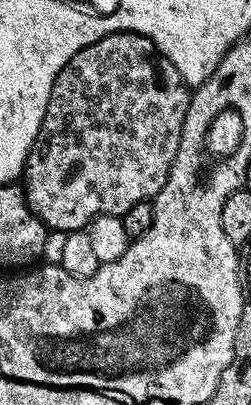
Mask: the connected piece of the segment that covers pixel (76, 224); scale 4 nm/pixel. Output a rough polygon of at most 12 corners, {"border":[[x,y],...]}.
{"border":[[146,36],[82,48],[22,177],[49,231],[155,199],[190,87]]}

